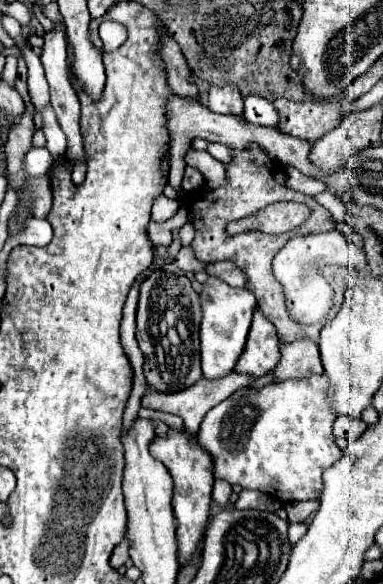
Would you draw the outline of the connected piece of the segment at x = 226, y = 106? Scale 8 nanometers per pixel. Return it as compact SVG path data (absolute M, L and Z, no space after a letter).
M224 84L224 86L210 86L208 92L208 108L218 114L242 114L242 94L238 86Z

